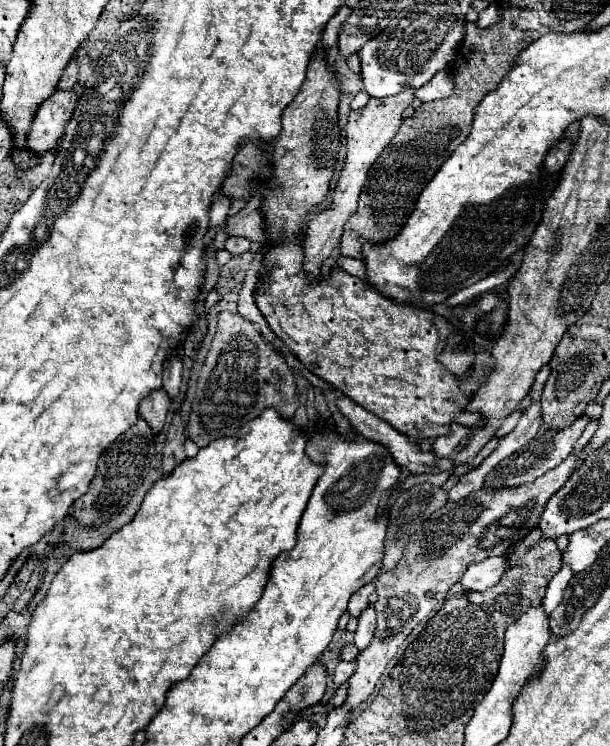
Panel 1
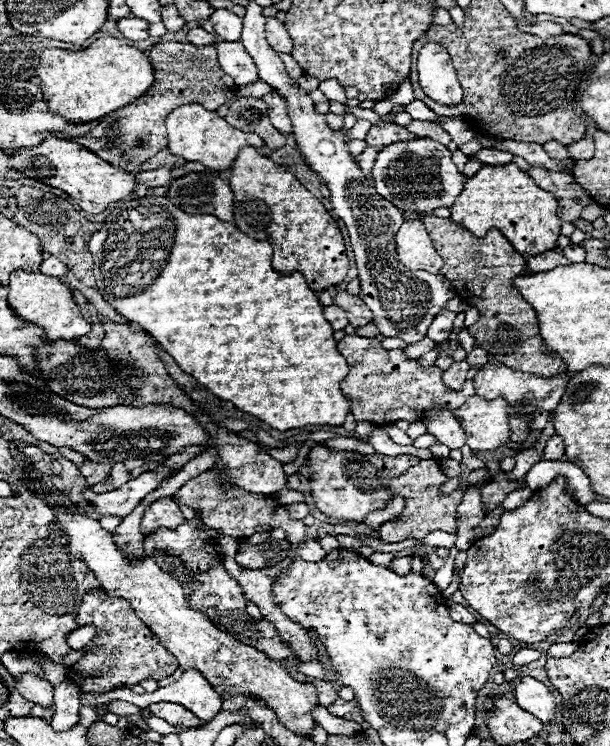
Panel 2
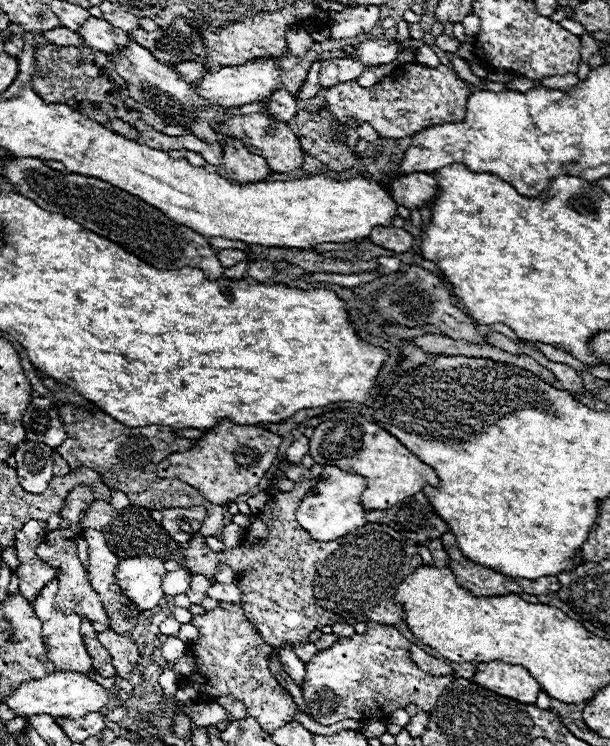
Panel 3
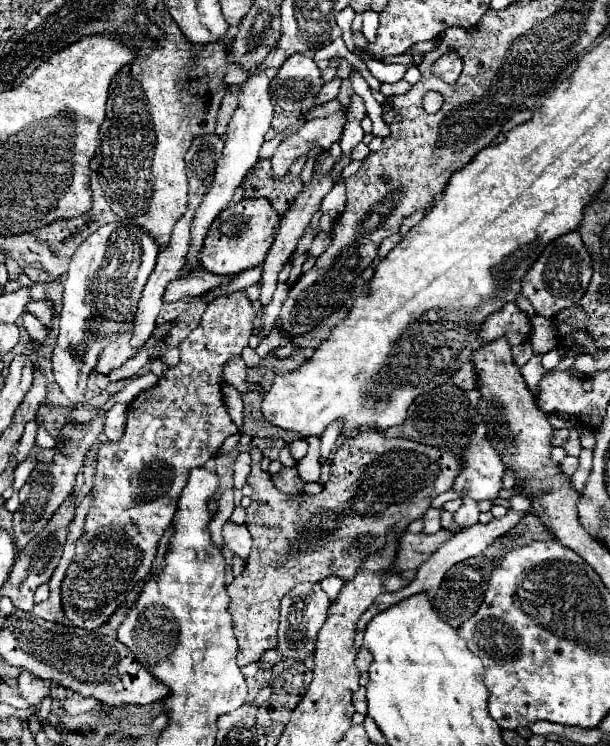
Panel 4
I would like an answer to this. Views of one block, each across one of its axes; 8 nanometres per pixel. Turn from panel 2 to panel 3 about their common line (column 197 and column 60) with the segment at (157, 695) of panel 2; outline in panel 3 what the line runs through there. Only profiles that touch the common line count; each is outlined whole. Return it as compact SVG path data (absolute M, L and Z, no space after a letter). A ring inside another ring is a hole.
M56 670L54 674L42 680L28 680L20 684L20 688L6 700L6 704L16 712L16 716L22 716L22 718L32 716L32 714L80 718L90 712L100 712L108 704L108 700L110 700L108 690L102 688L98 682L90 680L86 674Z

